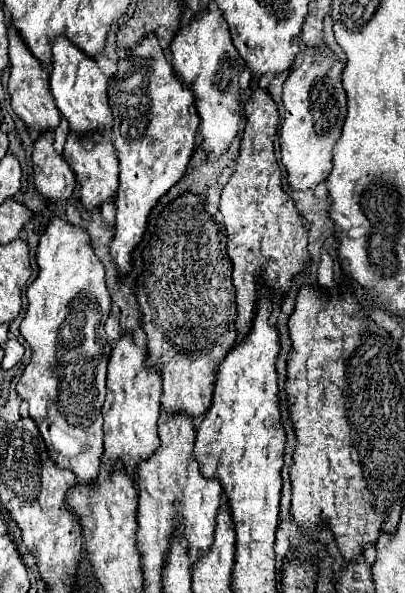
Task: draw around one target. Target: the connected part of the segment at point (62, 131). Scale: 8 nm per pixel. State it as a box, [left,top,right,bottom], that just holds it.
[54,118,68,152]

